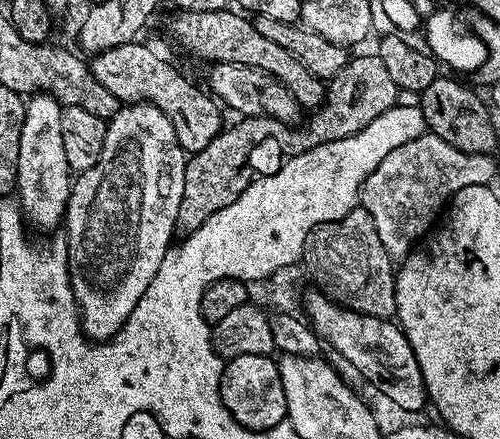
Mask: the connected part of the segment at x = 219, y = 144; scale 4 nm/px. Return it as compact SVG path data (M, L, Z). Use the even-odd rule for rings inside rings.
M378 53L359 54L348 61L338 76L330 79L322 106L298 128L278 122L276 118L240 117L236 126L223 128L203 151L188 157L185 192L181 192L176 227L183 232L201 228L213 212L221 212L221 208L233 204L249 184L258 178L273 176L293 156L301 156L301 152L309 152L309 148L317 148L333 140L345 140L345 136L361 132L365 124L373 124L381 112L389 112L389 108L396 105L399 90L385 64L381 64Z

